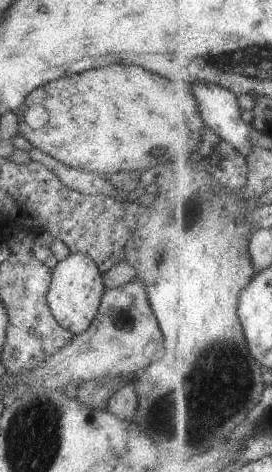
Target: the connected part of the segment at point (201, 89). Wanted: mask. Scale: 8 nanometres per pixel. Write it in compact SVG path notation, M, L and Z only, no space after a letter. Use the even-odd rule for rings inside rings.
M210 83L196 84L194 92L208 128L214 129L249 158L256 148L250 142L253 126L242 118L239 94L224 85Z

